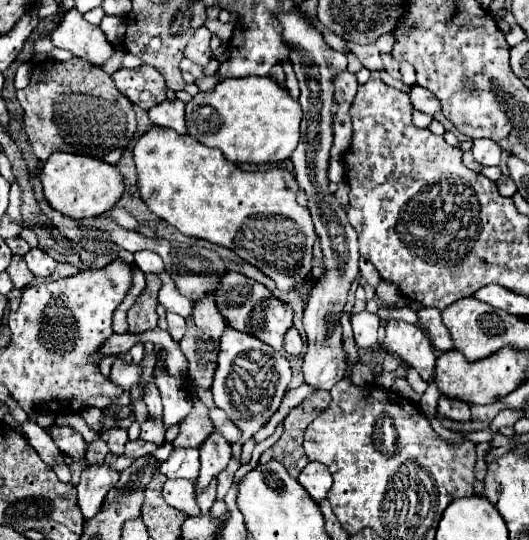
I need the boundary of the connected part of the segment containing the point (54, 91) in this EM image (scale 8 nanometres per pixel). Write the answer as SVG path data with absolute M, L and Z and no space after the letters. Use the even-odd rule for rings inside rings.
M80 58L68 62L44 60L34 66L30 84L16 92L16 98L24 112L24 130L38 160L48 160L56 150L94 156L110 164L118 164L124 148L136 132L136 116L132 102L120 90L112 78Z

